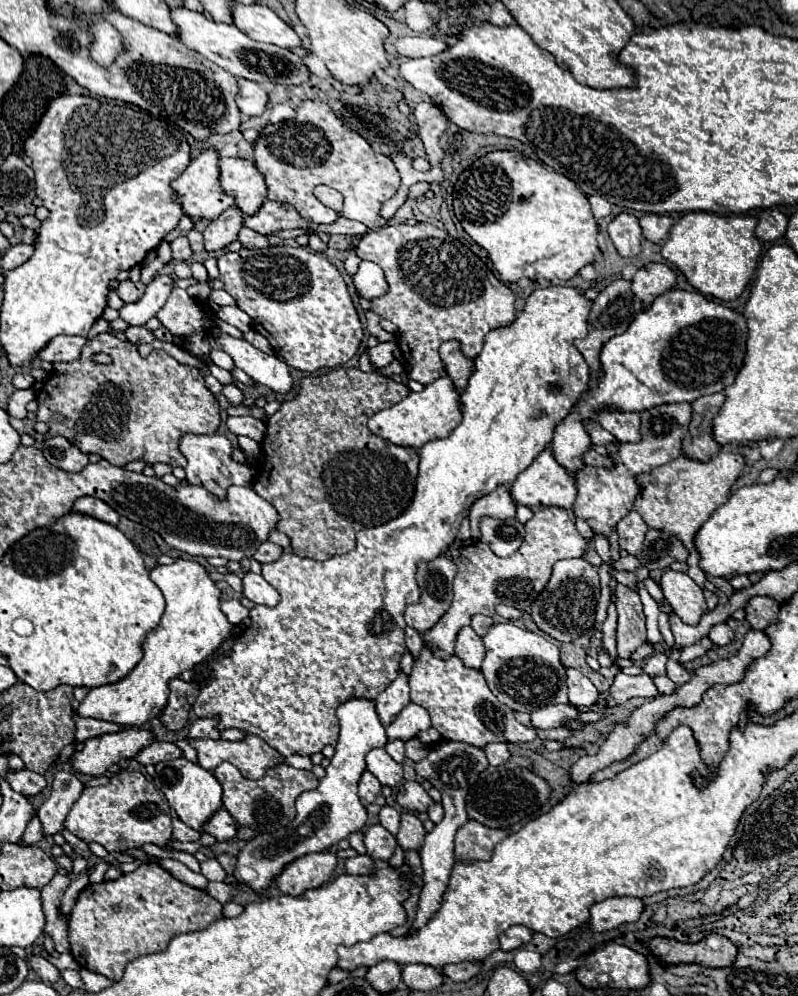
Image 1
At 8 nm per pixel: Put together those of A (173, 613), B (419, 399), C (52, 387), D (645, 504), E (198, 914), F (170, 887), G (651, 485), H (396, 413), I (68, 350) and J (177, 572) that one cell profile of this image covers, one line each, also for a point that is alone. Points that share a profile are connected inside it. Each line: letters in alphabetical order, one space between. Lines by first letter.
A J
B H
C
D G
E F
I

